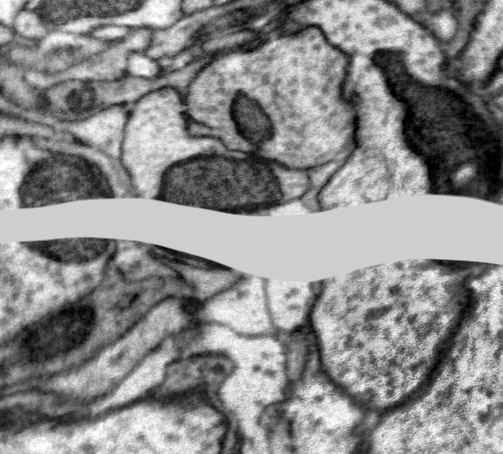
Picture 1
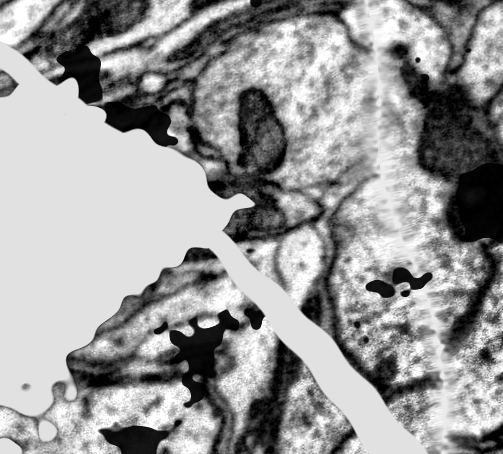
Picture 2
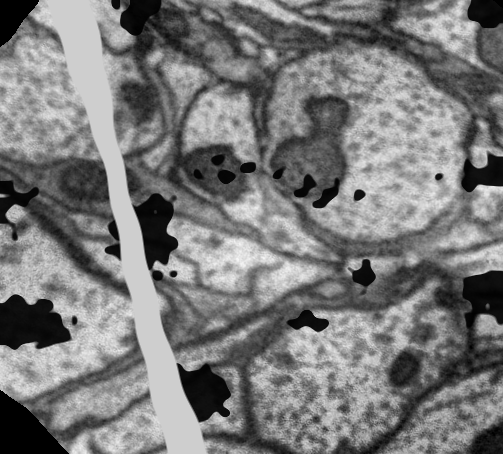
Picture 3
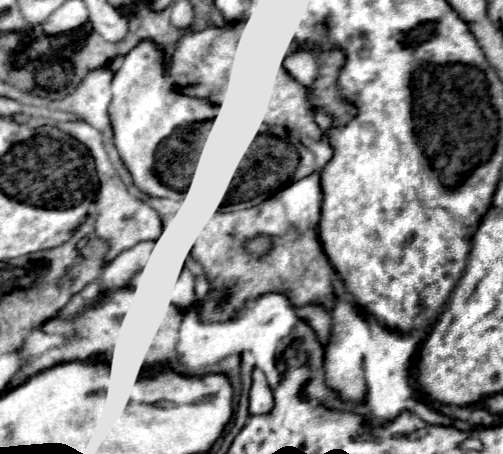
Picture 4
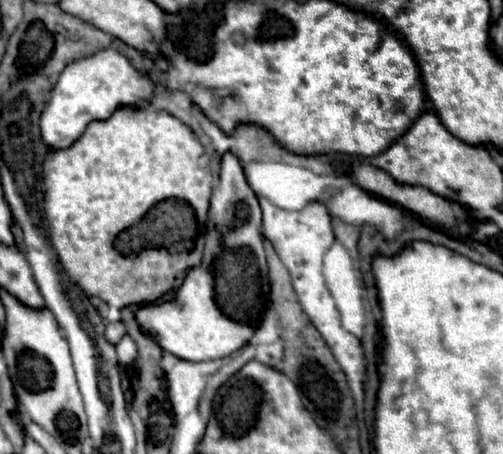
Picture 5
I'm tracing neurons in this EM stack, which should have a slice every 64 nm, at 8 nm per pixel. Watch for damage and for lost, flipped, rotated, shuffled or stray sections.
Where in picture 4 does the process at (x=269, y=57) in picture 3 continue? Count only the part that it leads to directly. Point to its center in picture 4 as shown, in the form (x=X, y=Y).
(x=112, y=25)

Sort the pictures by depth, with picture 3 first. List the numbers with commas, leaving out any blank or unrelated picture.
3, 5, 2, 1, 4

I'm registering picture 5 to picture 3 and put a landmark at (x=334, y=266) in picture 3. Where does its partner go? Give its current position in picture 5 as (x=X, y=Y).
(x=237, y=145)

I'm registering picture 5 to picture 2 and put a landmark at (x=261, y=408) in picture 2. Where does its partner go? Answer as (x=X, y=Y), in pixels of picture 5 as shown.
(x=412, y=206)

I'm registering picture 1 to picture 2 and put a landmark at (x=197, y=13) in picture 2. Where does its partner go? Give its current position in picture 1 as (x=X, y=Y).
(x=183, y=13)

